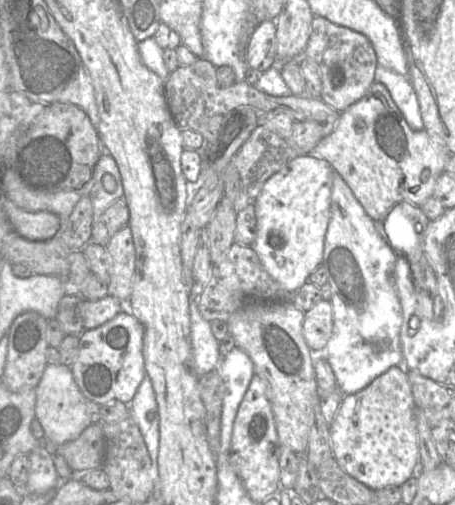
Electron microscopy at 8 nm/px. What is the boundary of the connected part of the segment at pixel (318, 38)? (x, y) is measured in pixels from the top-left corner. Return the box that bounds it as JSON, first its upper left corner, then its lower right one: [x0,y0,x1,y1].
[303,16,378,113]

